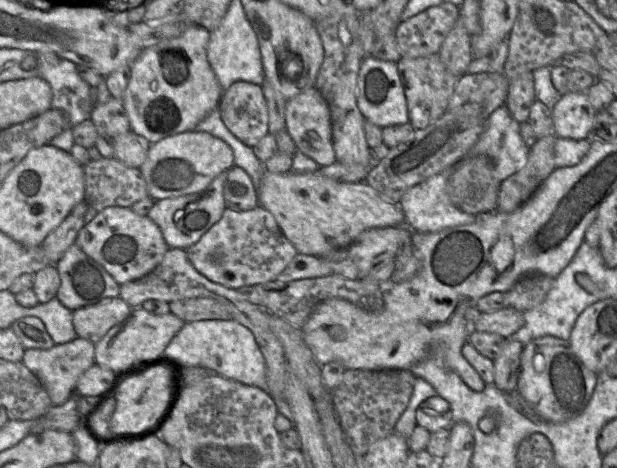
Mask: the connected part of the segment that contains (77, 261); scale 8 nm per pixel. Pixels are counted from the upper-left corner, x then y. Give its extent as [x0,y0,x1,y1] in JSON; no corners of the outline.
[55,243,120,311]

